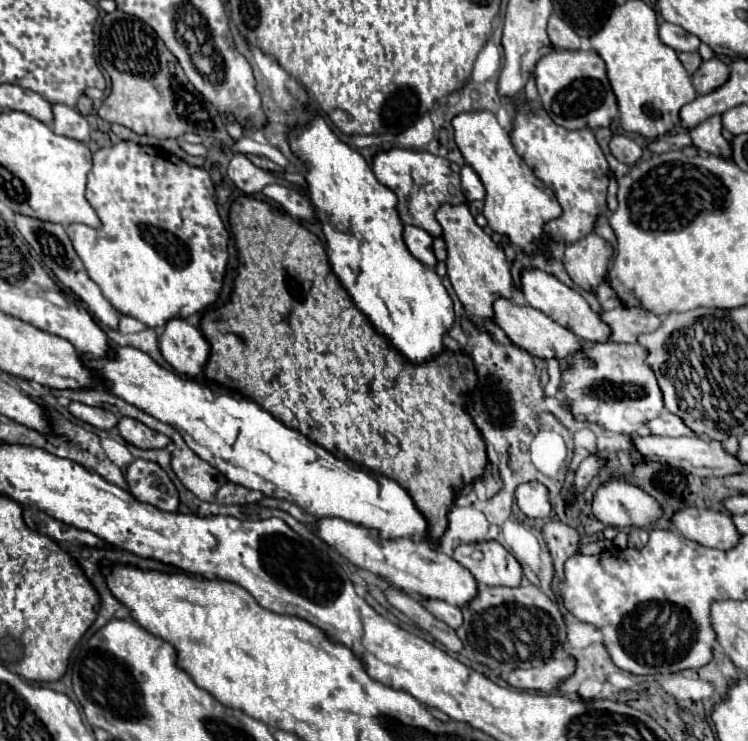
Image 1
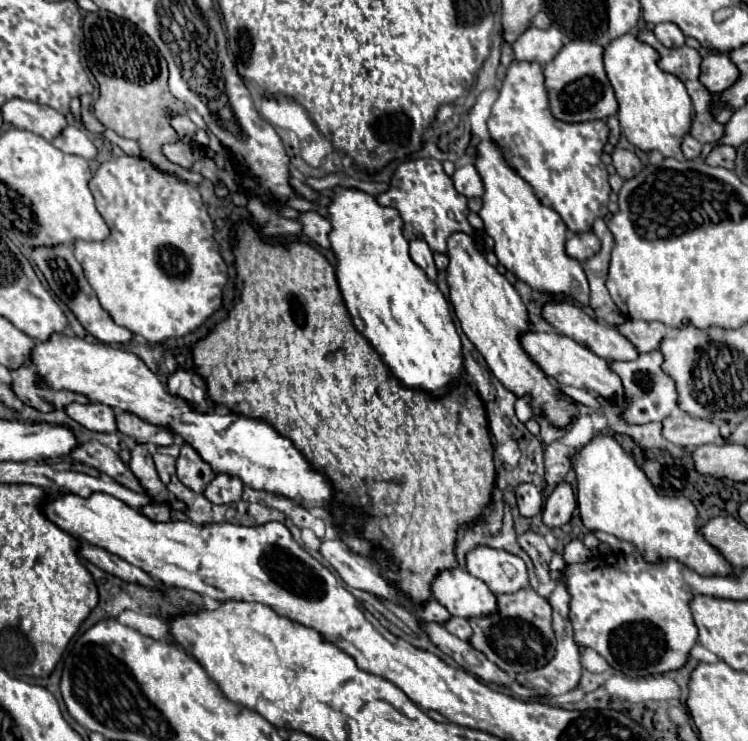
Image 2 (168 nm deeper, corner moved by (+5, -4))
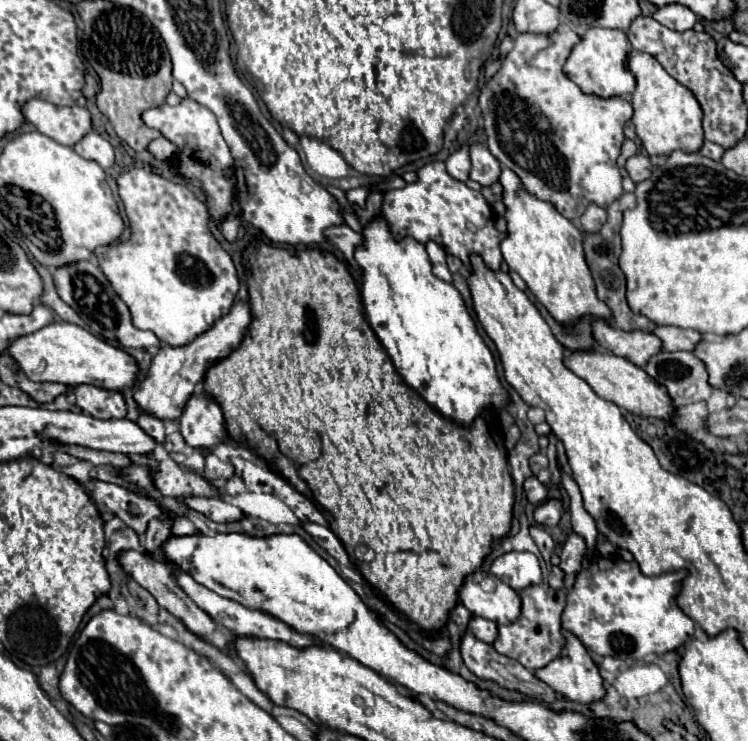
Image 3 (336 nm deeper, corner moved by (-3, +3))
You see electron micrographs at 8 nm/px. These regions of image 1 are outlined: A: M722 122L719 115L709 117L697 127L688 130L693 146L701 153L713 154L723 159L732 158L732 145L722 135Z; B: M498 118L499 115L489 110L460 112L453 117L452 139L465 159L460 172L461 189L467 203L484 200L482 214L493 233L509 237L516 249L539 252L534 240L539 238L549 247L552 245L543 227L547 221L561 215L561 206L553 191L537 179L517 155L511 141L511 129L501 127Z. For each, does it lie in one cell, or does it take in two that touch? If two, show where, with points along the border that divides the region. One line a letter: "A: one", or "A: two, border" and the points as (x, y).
A: one
B: two, border (465, 164), (472, 168), (483, 184), (484, 199)

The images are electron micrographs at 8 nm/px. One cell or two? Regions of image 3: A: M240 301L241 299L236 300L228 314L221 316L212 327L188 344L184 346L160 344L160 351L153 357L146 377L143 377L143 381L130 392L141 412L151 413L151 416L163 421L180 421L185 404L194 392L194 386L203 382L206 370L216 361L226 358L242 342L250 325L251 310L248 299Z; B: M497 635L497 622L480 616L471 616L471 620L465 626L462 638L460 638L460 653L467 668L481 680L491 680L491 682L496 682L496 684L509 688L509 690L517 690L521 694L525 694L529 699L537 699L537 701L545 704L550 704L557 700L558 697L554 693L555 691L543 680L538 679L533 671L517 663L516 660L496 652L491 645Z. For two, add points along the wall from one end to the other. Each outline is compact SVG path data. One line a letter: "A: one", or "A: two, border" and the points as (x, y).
A: one
B: two, border (464, 630), (467, 630), (480, 640), (491, 644)

